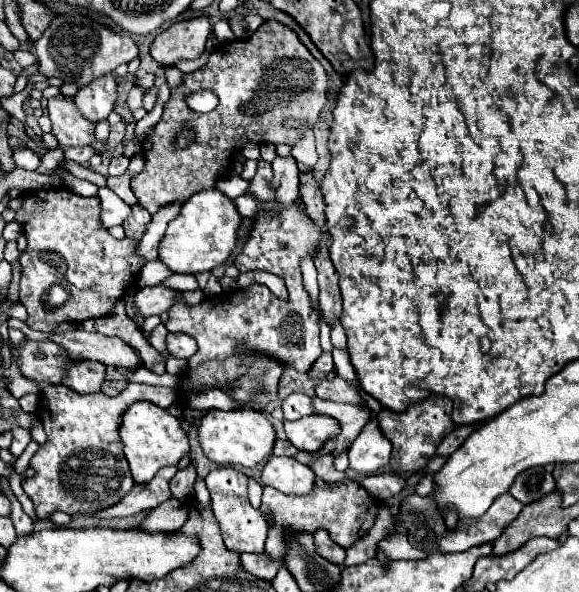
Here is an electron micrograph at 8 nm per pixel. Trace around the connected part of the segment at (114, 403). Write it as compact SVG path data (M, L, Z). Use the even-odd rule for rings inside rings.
M129 383L117 397L107 397L103 393L79 395L65 385L47 385L43 389L35 415L45 425L47 441L31 459L35 477L23 481L23 491L31 497L39 519L49 519L55 511L67 515L93 515L117 505L135 487L123 453L119 427L123 413L141 399L167 409L177 403L177 393L169 387L137 383Z

